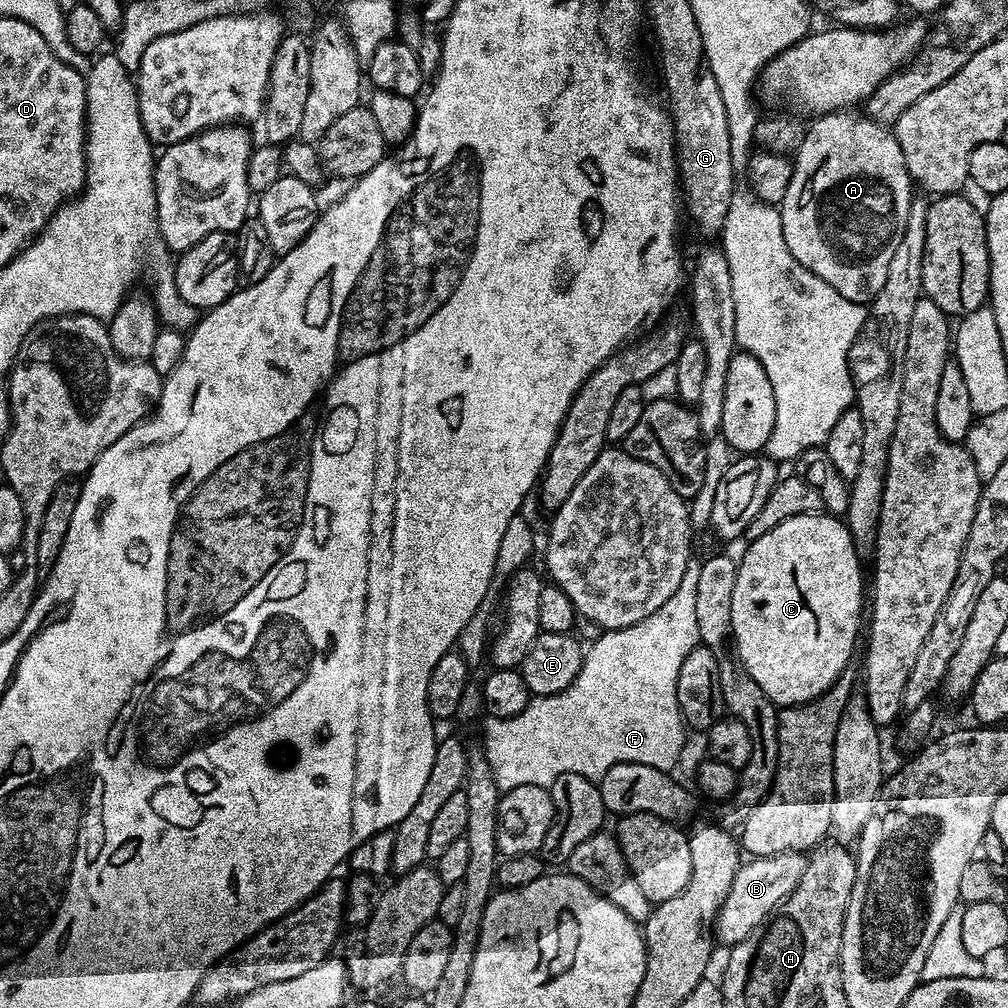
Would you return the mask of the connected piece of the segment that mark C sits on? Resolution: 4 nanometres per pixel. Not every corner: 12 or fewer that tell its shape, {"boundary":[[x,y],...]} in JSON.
{"boundary":[[831,514],[747,545],[732,639],[777,706],[853,663],[866,572]]}

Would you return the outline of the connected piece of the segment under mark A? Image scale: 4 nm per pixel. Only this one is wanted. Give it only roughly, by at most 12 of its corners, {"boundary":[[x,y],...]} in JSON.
{"boundary":[[807,125],[778,205],[802,267],[882,290],[914,181],[889,125]]}

